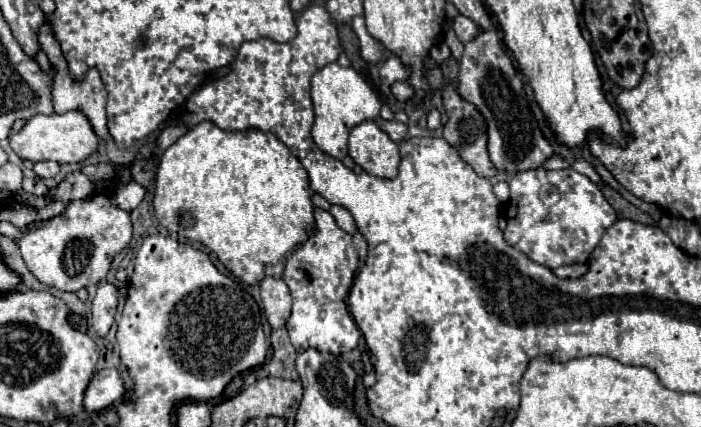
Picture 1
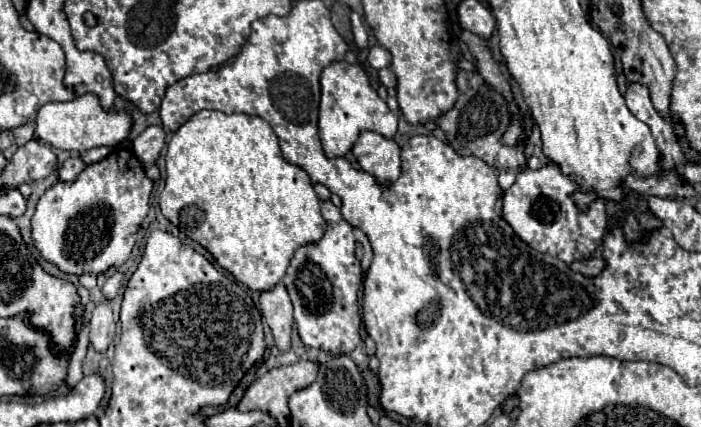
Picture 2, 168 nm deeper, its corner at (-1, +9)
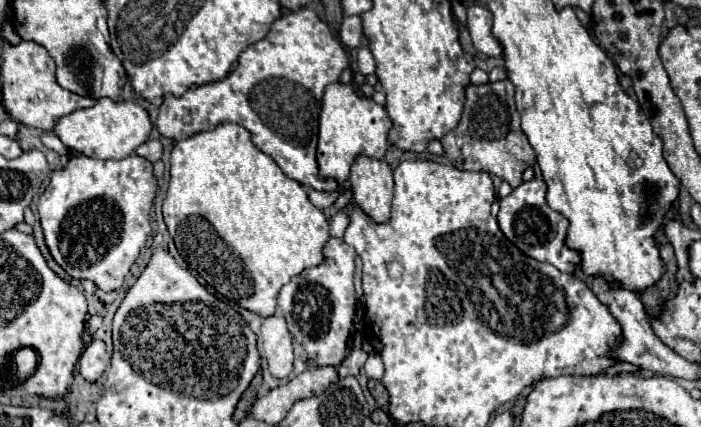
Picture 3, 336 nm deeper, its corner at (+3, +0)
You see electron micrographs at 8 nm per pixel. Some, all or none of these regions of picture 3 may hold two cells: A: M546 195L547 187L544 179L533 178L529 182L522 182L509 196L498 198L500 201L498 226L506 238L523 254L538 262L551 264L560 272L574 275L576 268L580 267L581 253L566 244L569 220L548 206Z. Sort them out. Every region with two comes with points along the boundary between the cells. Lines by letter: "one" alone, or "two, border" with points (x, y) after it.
A: one

